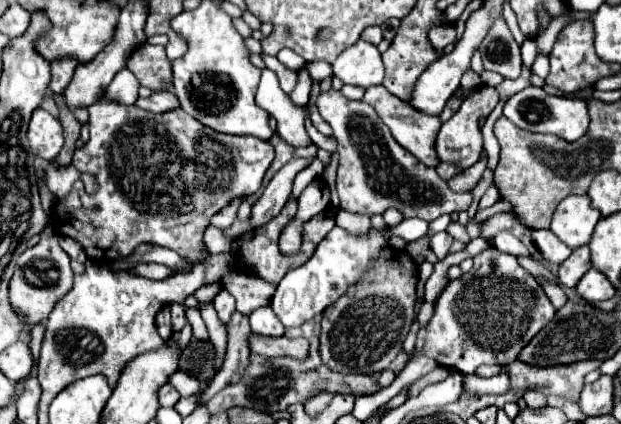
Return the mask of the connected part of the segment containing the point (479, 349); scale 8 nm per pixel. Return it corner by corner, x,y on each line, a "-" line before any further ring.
494,246
474,256
474,266
470,272
462,274
458,280
450,280
434,304
434,314
430,322
420,328
414,356
430,356
440,366
458,368
464,374
474,374
482,364
508,366
518,358
522,348
556,316
556,308
548,300
542,286
526,272
516,256
504,254

